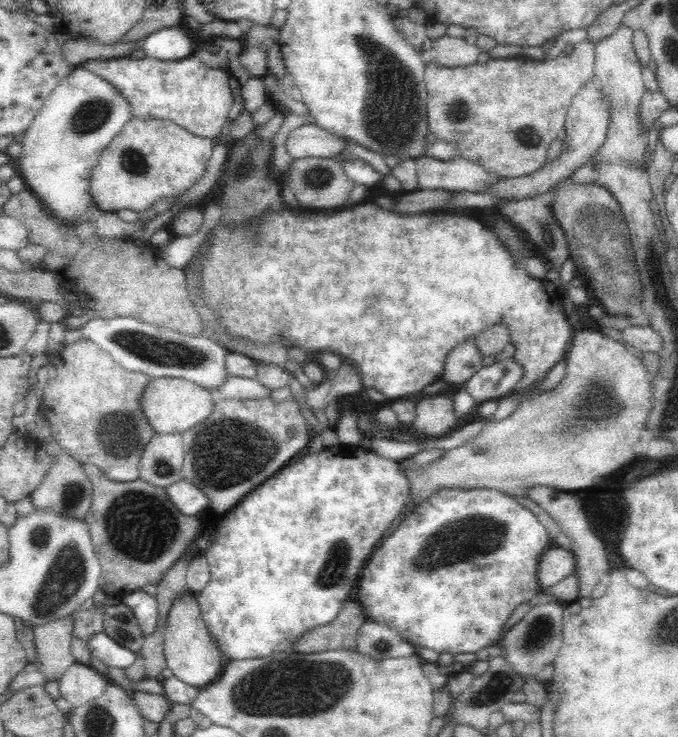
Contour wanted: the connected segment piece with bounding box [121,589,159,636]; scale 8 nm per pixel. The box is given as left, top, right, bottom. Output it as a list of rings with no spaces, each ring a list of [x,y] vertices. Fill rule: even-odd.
[[[139,589],[121,596],[122,602],[132,609],[142,632],[146,636],[152,634],[159,617],[156,597]]]

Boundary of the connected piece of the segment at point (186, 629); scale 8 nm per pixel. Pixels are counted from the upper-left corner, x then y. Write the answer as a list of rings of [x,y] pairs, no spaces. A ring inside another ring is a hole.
[[[192,591],[184,592],[170,607],[163,651],[166,666],[172,670],[173,676],[198,689],[204,689],[222,672],[222,653],[207,629],[198,606],[197,595]]]

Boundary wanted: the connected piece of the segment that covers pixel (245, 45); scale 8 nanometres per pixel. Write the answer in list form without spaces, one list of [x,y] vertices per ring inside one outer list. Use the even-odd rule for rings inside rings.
[[[252,22],[249,31],[242,36],[242,50],[239,55],[240,64],[246,68],[250,77],[267,76],[266,50],[260,42],[275,38],[278,30],[271,25],[261,25]]]

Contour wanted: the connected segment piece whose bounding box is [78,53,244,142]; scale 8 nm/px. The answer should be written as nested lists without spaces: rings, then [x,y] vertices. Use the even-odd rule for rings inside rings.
[[[192,54],[180,60],[158,60],[152,57],[126,56],[108,59],[87,59],[78,66],[101,76],[106,82],[117,88],[117,91],[131,104],[130,112],[133,118],[161,118],[171,120],[188,132],[208,138],[213,142],[222,135],[222,128],[228,125],[242,112],[241,84],[228,70],[210,68],[204,65],[196,55]]]

